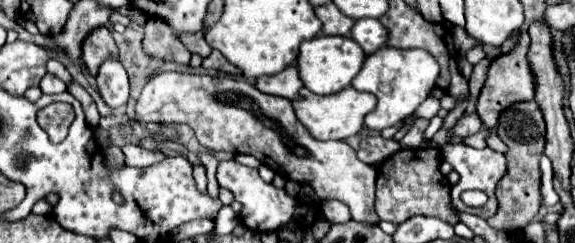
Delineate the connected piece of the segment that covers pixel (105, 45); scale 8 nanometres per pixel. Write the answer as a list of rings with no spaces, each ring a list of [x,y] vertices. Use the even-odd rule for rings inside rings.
[[[107,26],[97,28],[97,32],[91,32],[89,40],[85,40],[85,44],[81,44],[81,46],[83,46],[83,50],[81,50],[83,62],[91,74],[97,74],[99,64],[103,64],[105,58],[117,54],[113,32]]]

